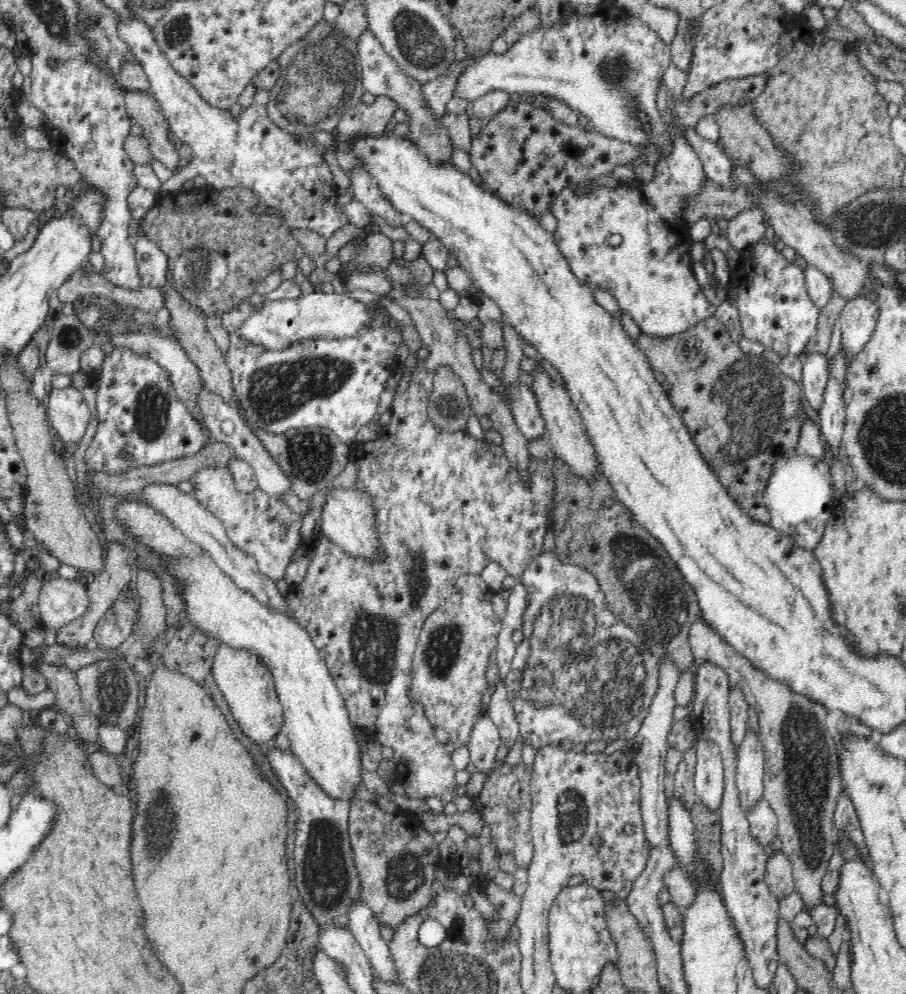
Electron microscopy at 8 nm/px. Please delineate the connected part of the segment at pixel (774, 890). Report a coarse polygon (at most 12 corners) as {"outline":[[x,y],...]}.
{"outline":[[784,851],[767,858],[765,884],[778,900],[794,889],[792,863]]}

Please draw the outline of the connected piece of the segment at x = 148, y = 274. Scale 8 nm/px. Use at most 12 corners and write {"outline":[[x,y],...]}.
{"outline":[[143,235],[133,246],[142,287],[167,286],[168,257]]}

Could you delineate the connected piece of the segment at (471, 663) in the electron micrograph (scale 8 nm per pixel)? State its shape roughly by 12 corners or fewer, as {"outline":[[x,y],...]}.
{"outline":[[481,575],[424,620],[410,698],[456,747],[484,714],[501,620]]}

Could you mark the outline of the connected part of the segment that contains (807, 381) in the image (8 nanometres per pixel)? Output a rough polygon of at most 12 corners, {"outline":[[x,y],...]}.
{"outline":[[826,353],[802,362],[803,396],[819,411],[829,381]]}

